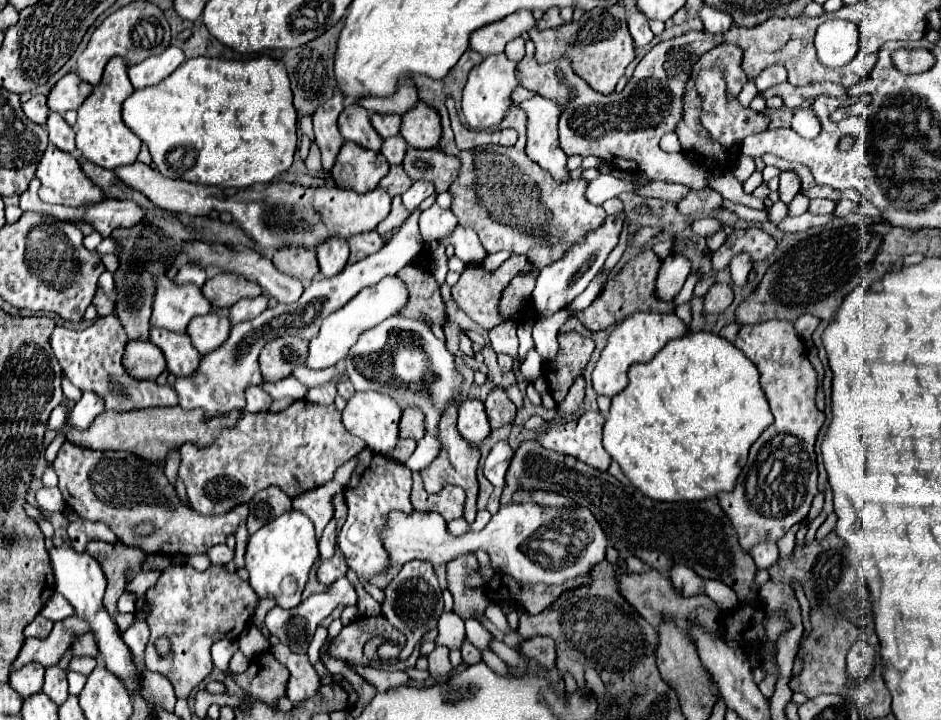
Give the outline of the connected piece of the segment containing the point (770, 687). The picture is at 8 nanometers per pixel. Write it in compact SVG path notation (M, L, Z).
M767 674L761 682L759 682L759 690L761 690L761 694L765 696L765 698L771 698L773 696L773 692L775 692L775 676L773 674Z

